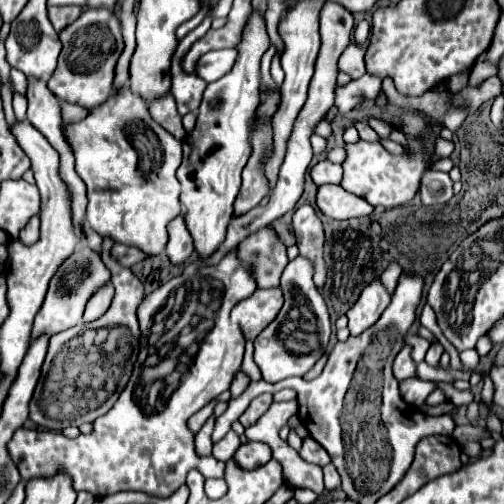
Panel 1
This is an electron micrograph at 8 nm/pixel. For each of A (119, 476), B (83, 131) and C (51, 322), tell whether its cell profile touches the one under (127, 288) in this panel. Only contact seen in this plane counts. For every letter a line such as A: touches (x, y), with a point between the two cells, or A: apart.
A: touches (134, 364)
B: touches (109, 237)
C: touches (107, 267)

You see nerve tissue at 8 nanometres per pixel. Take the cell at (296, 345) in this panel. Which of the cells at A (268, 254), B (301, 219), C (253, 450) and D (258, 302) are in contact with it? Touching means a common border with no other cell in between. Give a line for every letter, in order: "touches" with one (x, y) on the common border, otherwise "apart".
A: touches (282, 274)
B: touches (312, 270)
C: apart
D: touches (275, 315)

